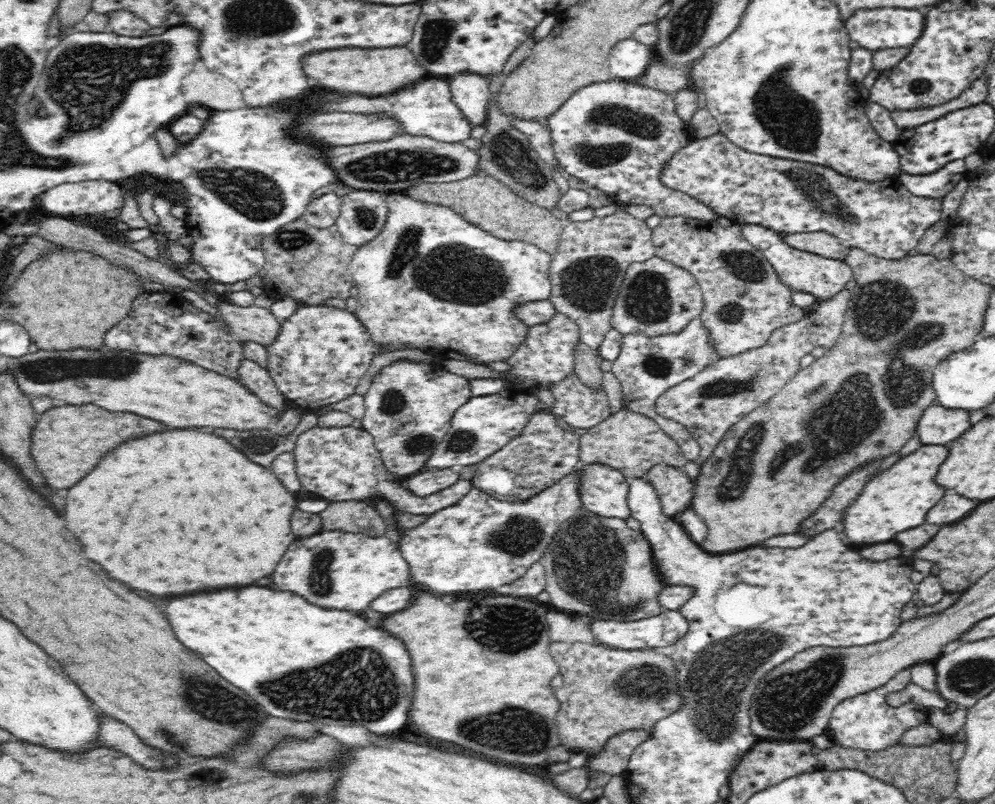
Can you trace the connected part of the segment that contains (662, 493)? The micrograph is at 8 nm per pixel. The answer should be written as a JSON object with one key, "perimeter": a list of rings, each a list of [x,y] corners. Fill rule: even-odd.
{"perimeter":[[[657,464],[652,467],[645,479],[658,493],[662,513],[667,517],[676,518],[690,508],[695,481],[688,478],[678,467]]]}

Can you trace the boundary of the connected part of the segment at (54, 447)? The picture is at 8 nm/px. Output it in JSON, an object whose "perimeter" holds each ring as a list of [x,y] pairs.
{"perimeter":[[[66,405],[52,407],[43,415],[38,416],[38,422],[32,431],[32,456],[36,466],[46,476],[52,488],[64,490],[72,488],[80,482],[94,466],[100,464],[106,452],[120,446],[122,442],[148,436],[154,432],[166,430],[166,426],[142,418],[136,414],[122,414],[122,412],[108,412],[94,405]]]}

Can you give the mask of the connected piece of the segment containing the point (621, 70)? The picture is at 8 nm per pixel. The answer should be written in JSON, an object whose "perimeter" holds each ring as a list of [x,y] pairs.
{"perimeter":[[[636,39],[618,42],[609,52],[610,78],[634,81],[640,78],[654,56],[652,47],[648,47]]]}

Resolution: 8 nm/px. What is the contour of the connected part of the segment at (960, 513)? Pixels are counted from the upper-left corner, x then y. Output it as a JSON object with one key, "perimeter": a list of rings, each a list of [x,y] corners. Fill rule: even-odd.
{"perimeter":[[[946,494],[942,498],[942,502],[938,502],[930,510],[930,514],[926,516],[926,522],[930,522],[930,524],[950,524],[950,522],[956,522],[956,520],[964,518],[970,510],[974,510],[978,505],[976,500],[970,500],[966,496]]]}

